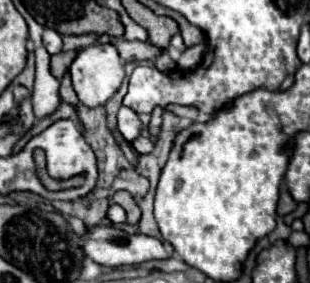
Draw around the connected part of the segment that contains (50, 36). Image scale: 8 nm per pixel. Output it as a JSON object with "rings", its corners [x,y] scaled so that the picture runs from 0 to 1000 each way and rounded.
{"rings":[[[145,102],[145,117],[139,117],[139,159],[145,159],[145,173],[152,173],[158,194],[197,187],[197,173],[203,173],[197,124],[177,102]]]}

